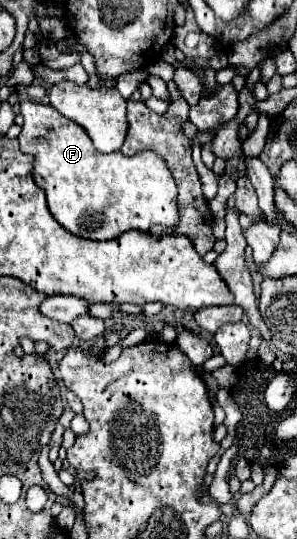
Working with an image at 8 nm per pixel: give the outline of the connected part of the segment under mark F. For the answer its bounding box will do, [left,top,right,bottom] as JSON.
[19,99,179,241]

